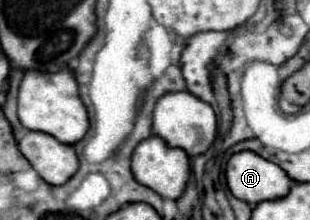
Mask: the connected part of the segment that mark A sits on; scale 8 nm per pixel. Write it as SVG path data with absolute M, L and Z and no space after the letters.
M250 150L238 152L228 160L226 182L230 192L248 204L282 198L292 186L292 180L280 166Z

